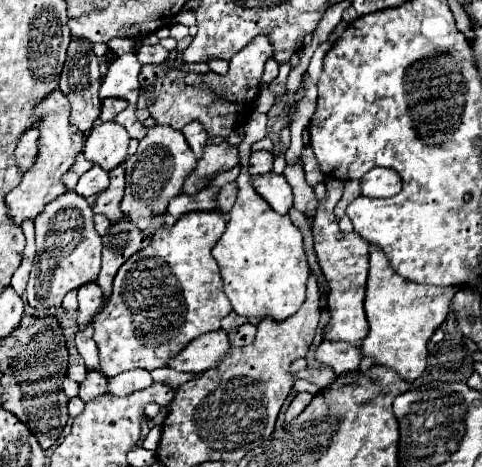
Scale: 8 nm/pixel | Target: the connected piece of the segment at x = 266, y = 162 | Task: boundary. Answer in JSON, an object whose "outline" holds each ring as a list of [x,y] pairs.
{"outline":[[[256,151],[250,157],[250,173],[252,175],[262,175],[272,171],[272,163],[274,163],[274,155],[270,151]]]}

